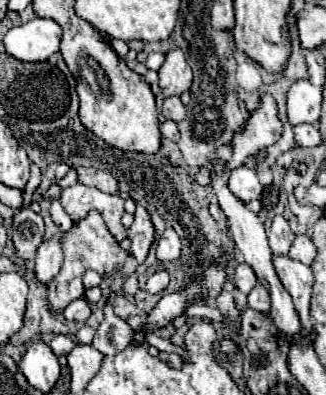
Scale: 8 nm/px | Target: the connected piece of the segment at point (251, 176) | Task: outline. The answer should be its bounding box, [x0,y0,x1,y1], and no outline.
[228,167,262,203]

